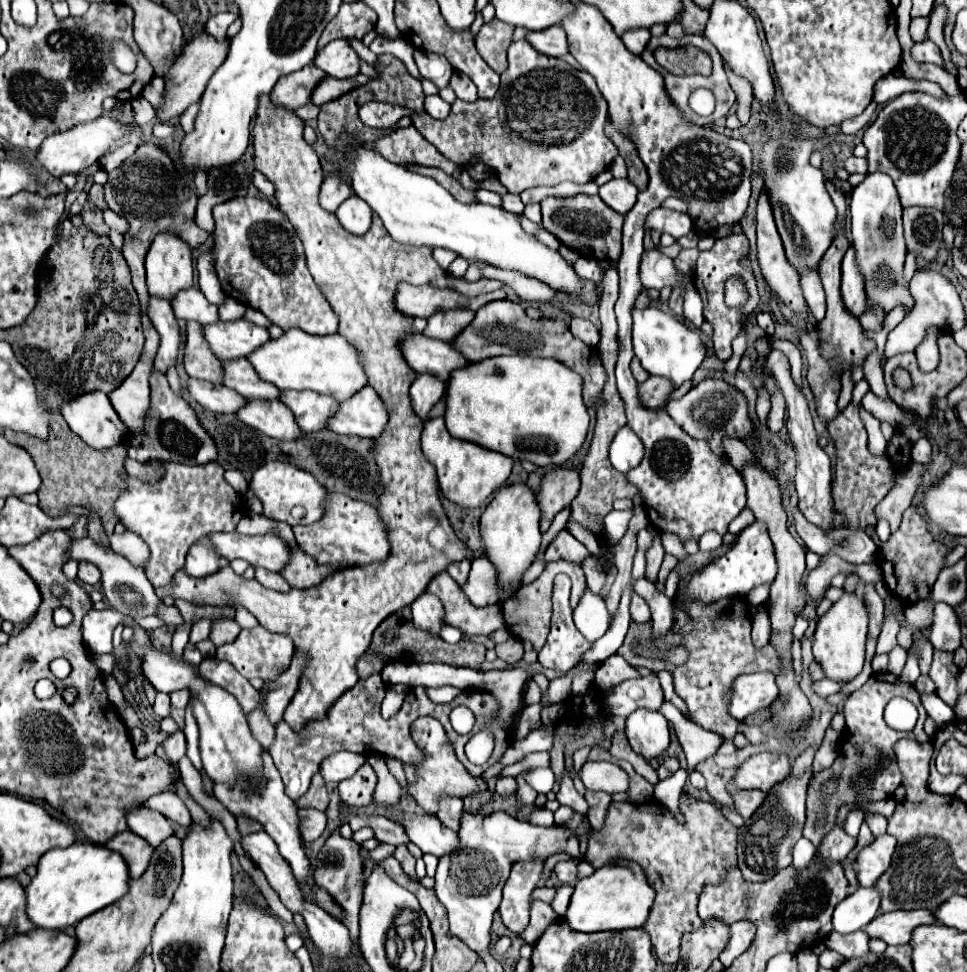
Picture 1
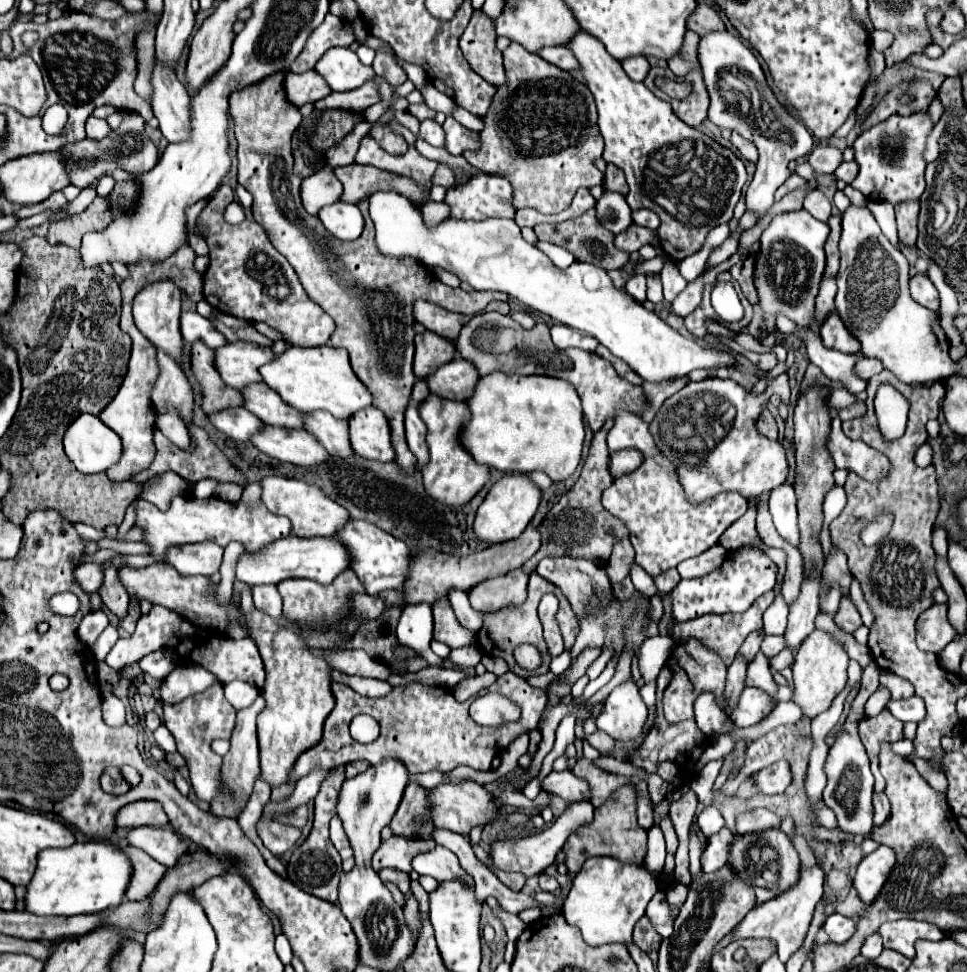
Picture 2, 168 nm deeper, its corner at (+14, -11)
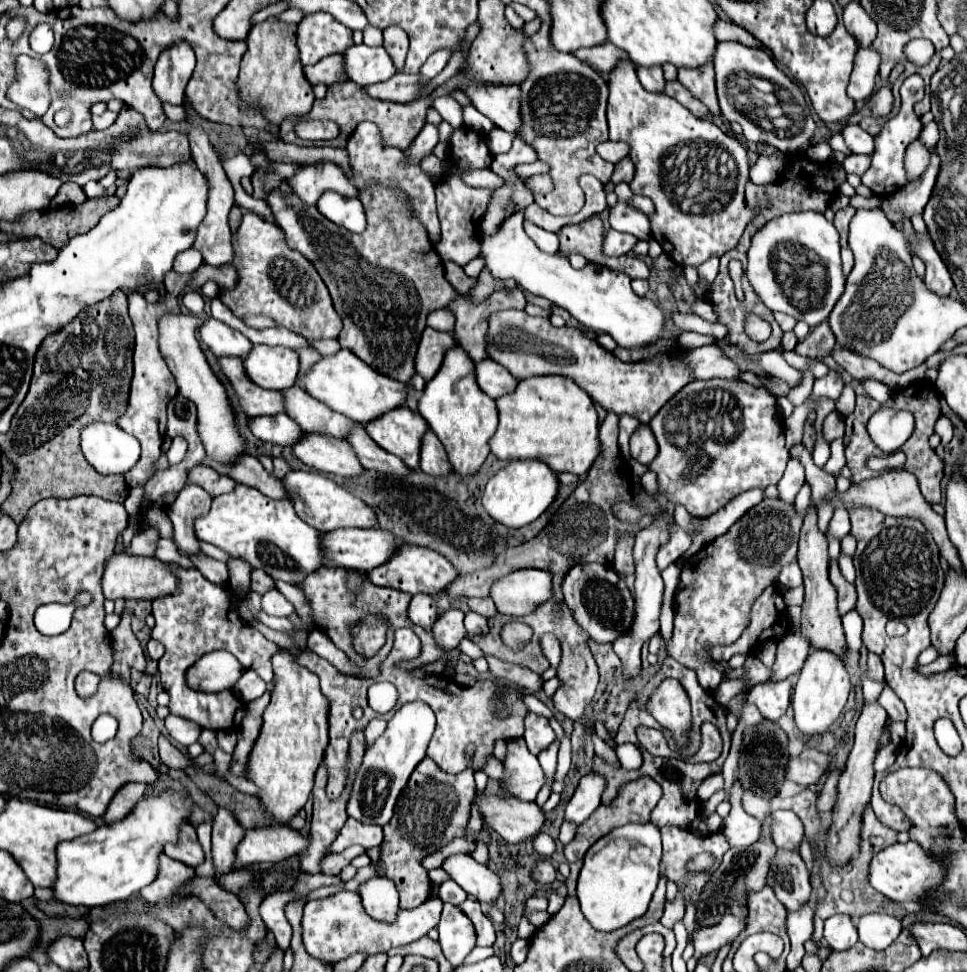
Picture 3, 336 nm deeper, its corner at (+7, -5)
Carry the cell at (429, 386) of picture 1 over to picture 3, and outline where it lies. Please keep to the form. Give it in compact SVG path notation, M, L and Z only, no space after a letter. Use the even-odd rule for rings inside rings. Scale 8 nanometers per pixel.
M431 430L425 434L421 446L421 470L429 476L445 476L453 472L453 466L447 460L447 452L443 444Z

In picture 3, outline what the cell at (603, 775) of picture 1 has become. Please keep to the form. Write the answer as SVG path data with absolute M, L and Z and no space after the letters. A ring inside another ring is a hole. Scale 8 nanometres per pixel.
M523 738L507 740L507 756L503 766L505 778L501 780L501 788L523 802L535 802L537 792L545 784L545 774L537 756L529 752Z

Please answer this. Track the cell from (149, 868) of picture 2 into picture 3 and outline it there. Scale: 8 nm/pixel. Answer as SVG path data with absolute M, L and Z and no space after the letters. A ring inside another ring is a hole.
M165 854L159 858L159 864L161 864L161 870L159 870L157 880L141 890L141 896L151 904L163 902L165 898L169 898L169 894L173 894L173 890L177 890L177 886L183 886L187 880L191 880L195 876L193 868L189 868L183 862L177 862Z

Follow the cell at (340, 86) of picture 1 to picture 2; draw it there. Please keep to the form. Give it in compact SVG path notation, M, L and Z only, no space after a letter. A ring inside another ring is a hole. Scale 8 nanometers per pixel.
M366 82L360 88L350 90L350 92L332 92L324 100L314 102L314 108L316 110L346 108L346 110L354 110L354 112L364 112L366 108L370 108L376 102L380 102L378 90L372 82Z

